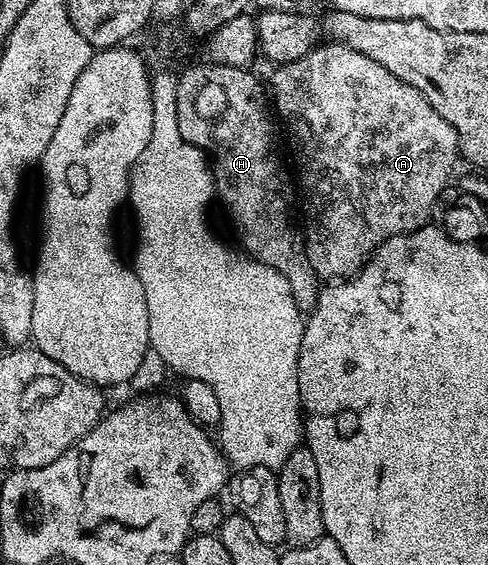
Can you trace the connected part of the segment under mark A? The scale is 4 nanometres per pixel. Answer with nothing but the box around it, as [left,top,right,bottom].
[272,43,460,281]

